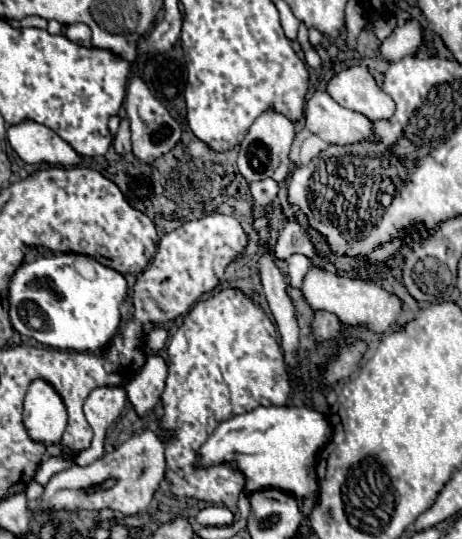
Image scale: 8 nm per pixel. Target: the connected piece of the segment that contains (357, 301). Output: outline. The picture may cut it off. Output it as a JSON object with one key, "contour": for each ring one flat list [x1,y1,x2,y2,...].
{"contour":[[310,265,308,273,304,275,300,291,312,309,324,309,324,311,336,313,342,323,366,325,376,333,386,333,388,329,402,329,402,323,398,319,400,305,402,305,400,299,396,295,386,293,382,287,378,287,374,283,342,277,338,273,330,273,322,267]]}

